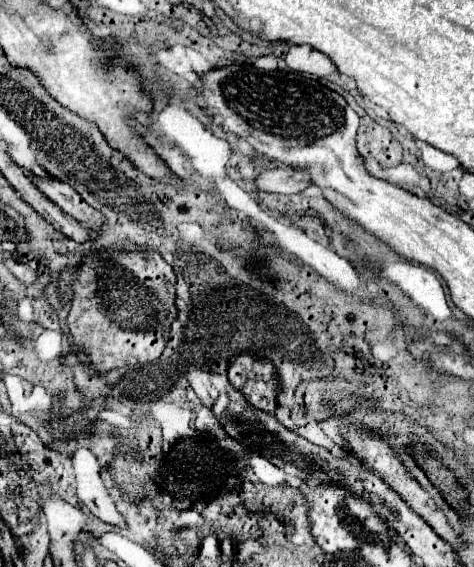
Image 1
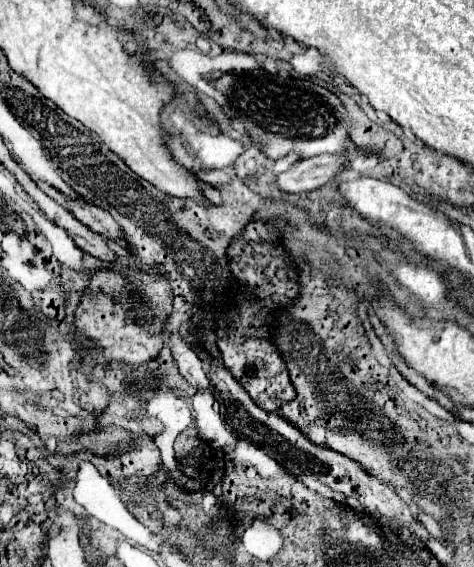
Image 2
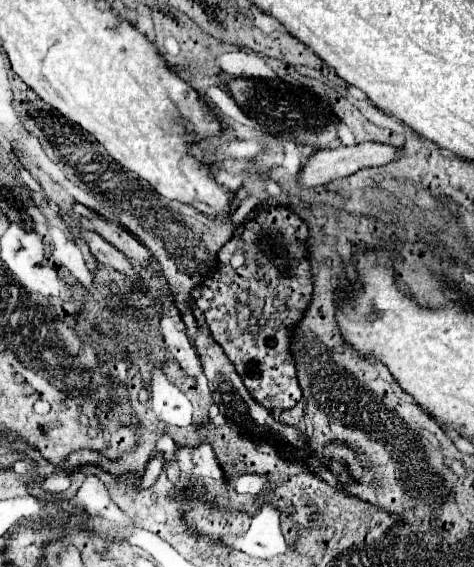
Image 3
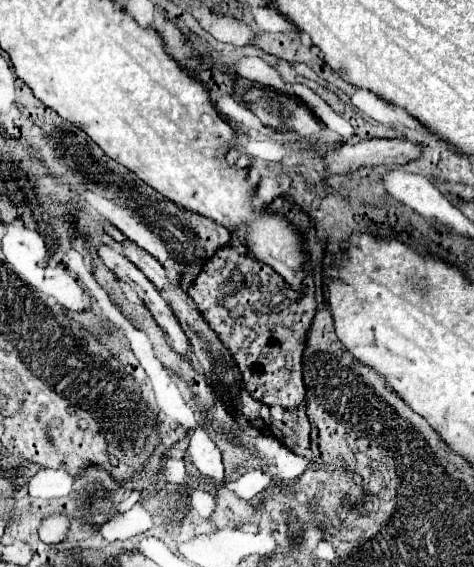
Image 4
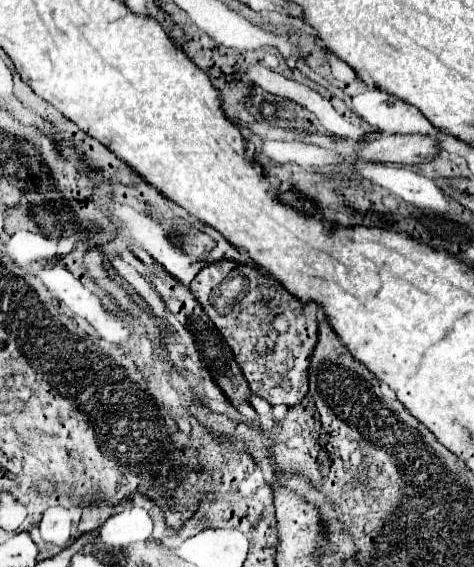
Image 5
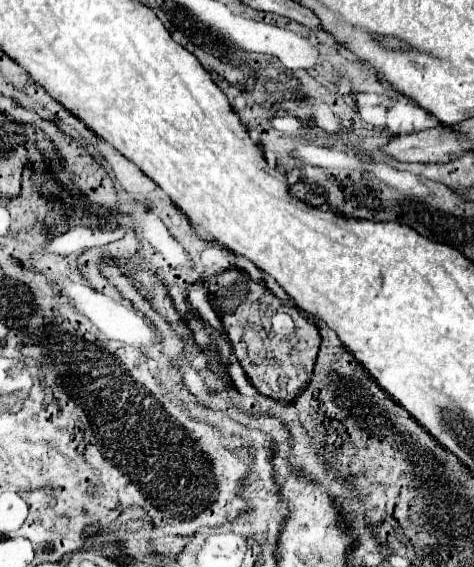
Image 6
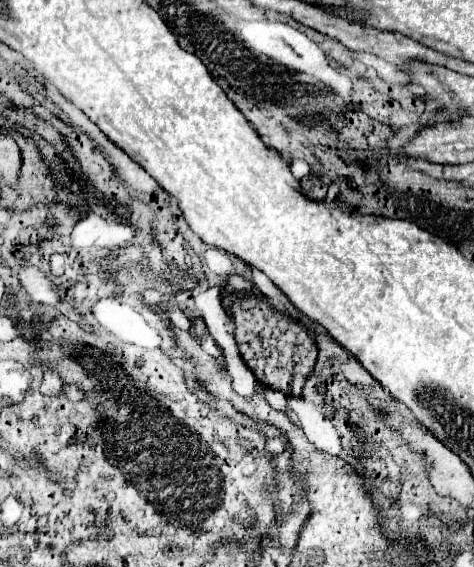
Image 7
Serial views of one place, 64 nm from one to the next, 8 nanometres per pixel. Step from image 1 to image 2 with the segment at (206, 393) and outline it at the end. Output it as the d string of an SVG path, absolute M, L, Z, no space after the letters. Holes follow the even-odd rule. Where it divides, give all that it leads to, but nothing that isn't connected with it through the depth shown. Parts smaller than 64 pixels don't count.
M172 336L170 348L172 348L172 356L174 356L184 380L188 384L192 384L198 392L202 392L202 390L212 392L212 384L210 384L210 378L204 370L204 362L200 360L200 356L192 348L188 348L178 336Z

